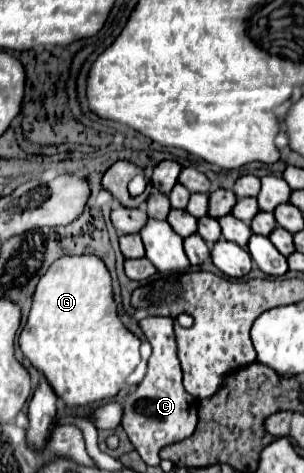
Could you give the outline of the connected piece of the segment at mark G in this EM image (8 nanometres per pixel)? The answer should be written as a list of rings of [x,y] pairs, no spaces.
[[[65,255],[57,259],[51,269],[47,269],[35,289],[33,307],[21,331],[19,345],[23,355],[53,385],[57,397],[73,407],[91,407],[107,397],[117,395],[119,385],[135,371],[141,361],[141,341],[121,323],[109,269],[97,255]]]

